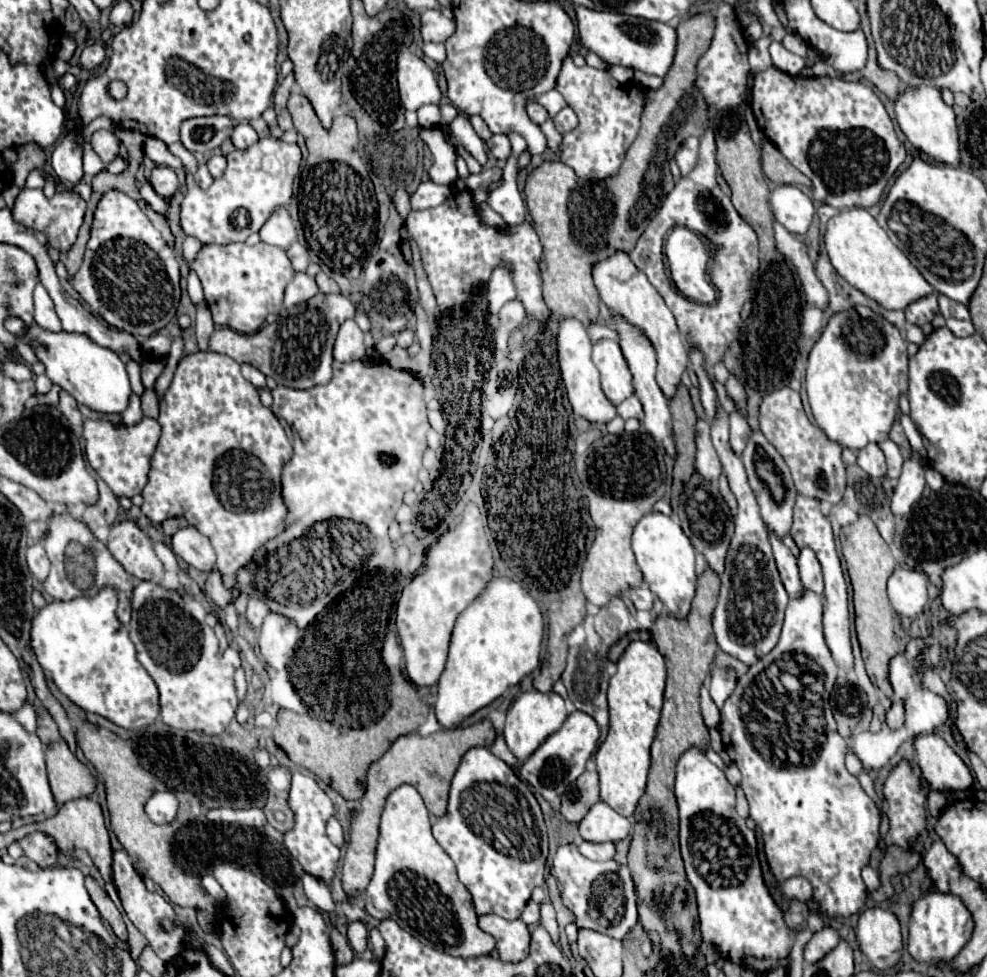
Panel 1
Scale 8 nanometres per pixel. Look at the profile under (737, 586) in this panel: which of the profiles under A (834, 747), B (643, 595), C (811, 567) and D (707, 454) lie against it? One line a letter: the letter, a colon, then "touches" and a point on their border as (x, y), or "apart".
A: touches (778, 637)
B: apart
C: apart
D: touches (715, 449)

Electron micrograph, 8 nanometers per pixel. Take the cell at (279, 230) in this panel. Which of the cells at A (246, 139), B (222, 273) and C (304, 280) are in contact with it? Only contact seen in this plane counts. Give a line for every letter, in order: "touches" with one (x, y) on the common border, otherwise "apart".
A: apart
B: touches (271, 244)
C: apart

